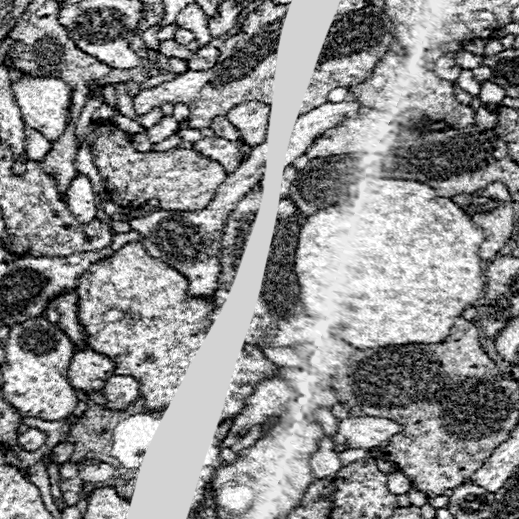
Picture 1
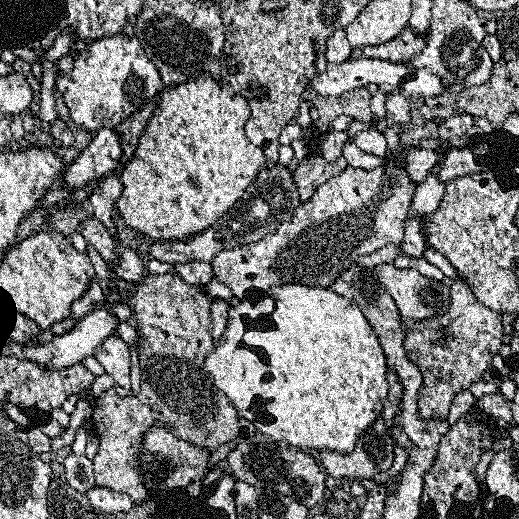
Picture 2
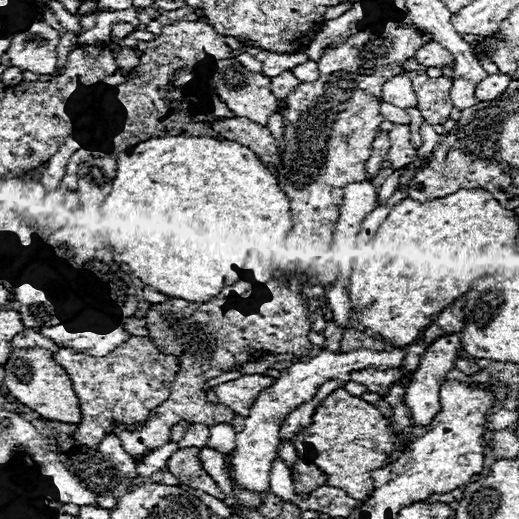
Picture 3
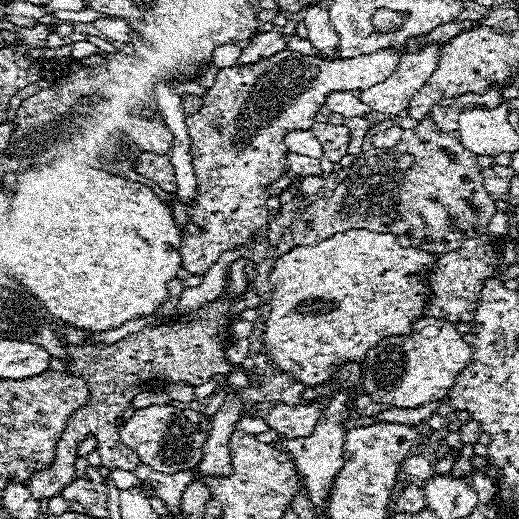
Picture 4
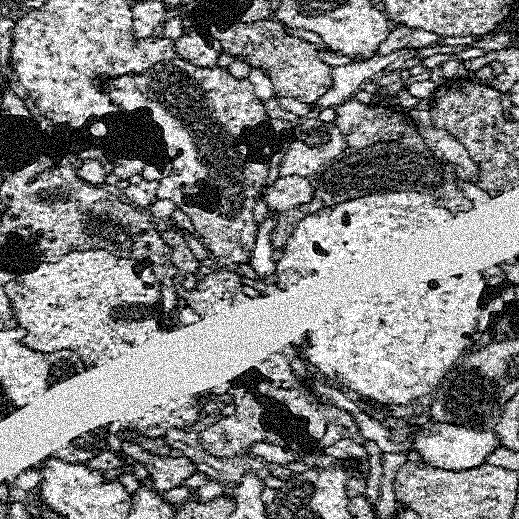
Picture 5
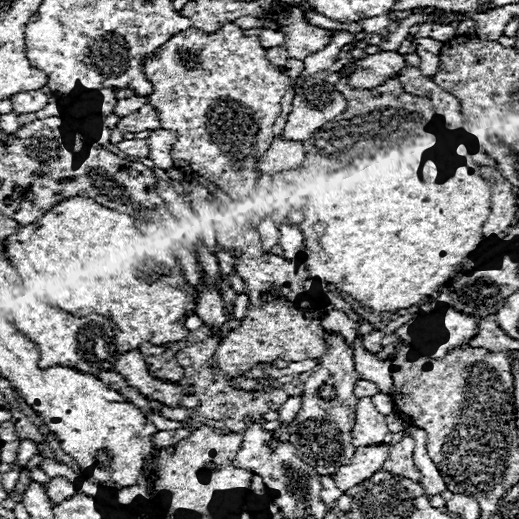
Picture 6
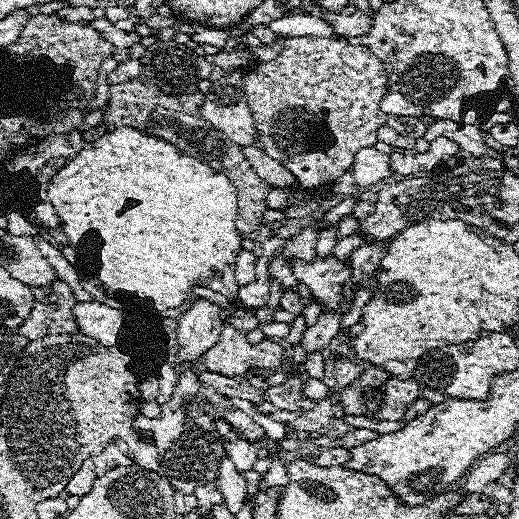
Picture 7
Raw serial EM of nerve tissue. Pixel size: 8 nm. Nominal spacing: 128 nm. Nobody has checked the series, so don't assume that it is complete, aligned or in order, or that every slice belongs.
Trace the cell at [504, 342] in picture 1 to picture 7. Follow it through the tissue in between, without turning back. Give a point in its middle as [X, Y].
[5, 300]

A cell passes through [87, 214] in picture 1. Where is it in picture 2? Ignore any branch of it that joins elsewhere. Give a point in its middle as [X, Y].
[335, 80]

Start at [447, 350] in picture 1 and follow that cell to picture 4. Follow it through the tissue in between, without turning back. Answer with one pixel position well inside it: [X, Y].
[189, 350]

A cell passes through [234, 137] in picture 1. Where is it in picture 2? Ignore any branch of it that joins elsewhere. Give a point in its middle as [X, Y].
[419, 162]

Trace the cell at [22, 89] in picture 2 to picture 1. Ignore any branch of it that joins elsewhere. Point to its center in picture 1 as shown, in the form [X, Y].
[34, 439]

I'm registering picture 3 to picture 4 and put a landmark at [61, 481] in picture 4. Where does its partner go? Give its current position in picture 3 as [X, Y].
[166, 450]

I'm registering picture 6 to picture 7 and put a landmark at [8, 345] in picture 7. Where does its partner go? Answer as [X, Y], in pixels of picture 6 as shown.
[517, 361]

